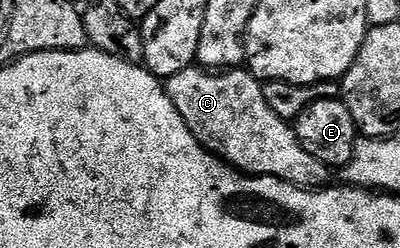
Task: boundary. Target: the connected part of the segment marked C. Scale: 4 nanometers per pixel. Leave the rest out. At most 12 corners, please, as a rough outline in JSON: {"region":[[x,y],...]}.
{"region":[[193,65],[166,90],[190,133],[245,175],[329,186],[247,70]]}

